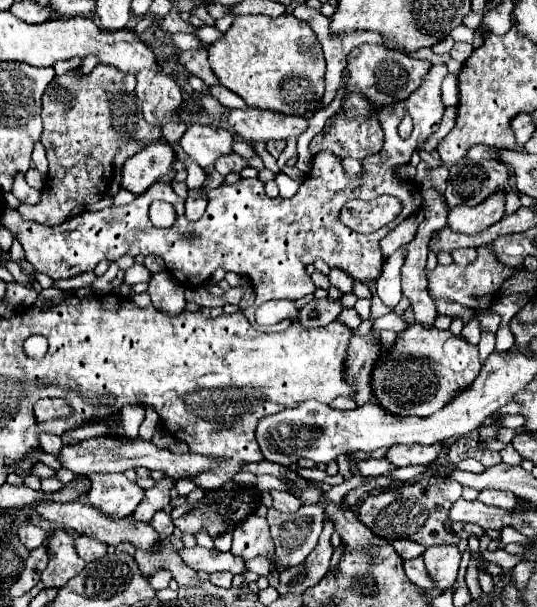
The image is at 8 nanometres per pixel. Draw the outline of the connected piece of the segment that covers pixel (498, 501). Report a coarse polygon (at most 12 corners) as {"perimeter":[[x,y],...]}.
{"perimeter":[[486,489],[478,501],[502,509],[514,509],[518,503],[510,491]]}

